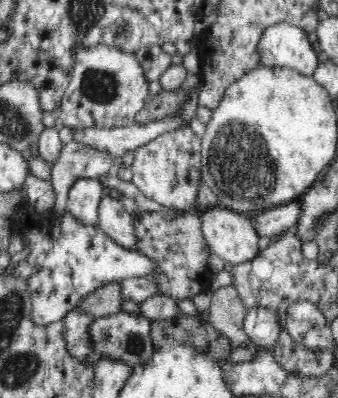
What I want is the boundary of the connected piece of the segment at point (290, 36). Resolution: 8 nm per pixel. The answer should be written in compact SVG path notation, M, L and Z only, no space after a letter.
M287 22L269 26L258 41L261 65L291 68L312 76L321 56L313 50L307 36L301 27Z

